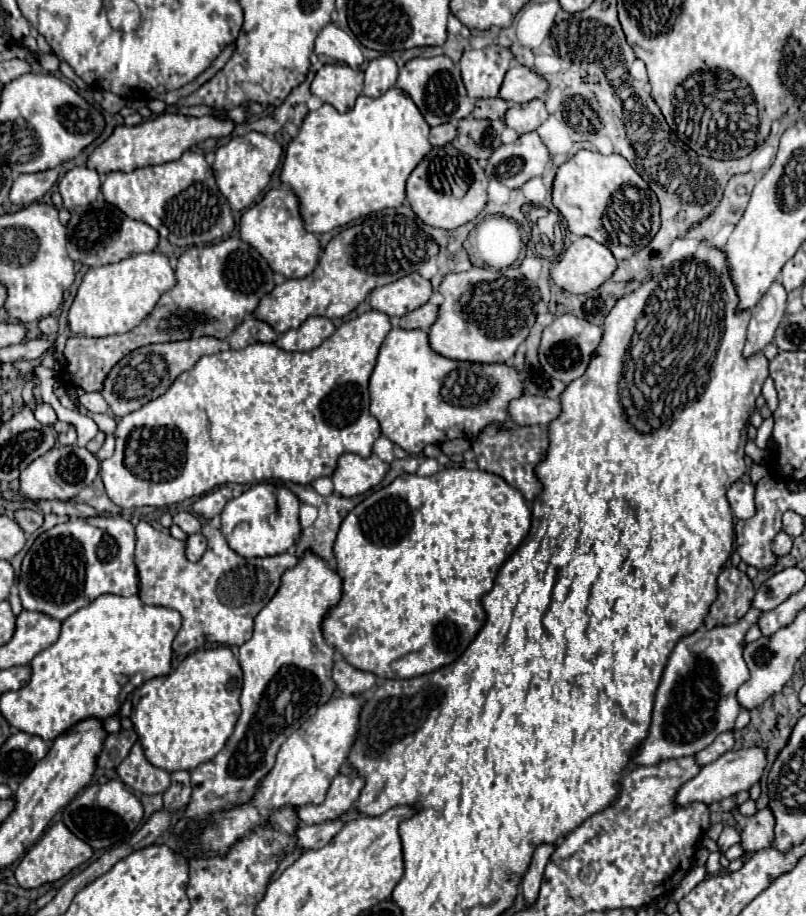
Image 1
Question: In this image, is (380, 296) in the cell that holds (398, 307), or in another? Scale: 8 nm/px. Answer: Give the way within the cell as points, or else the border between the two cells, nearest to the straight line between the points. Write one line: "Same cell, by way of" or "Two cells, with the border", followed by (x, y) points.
Same cell, by way of (389, 291)

